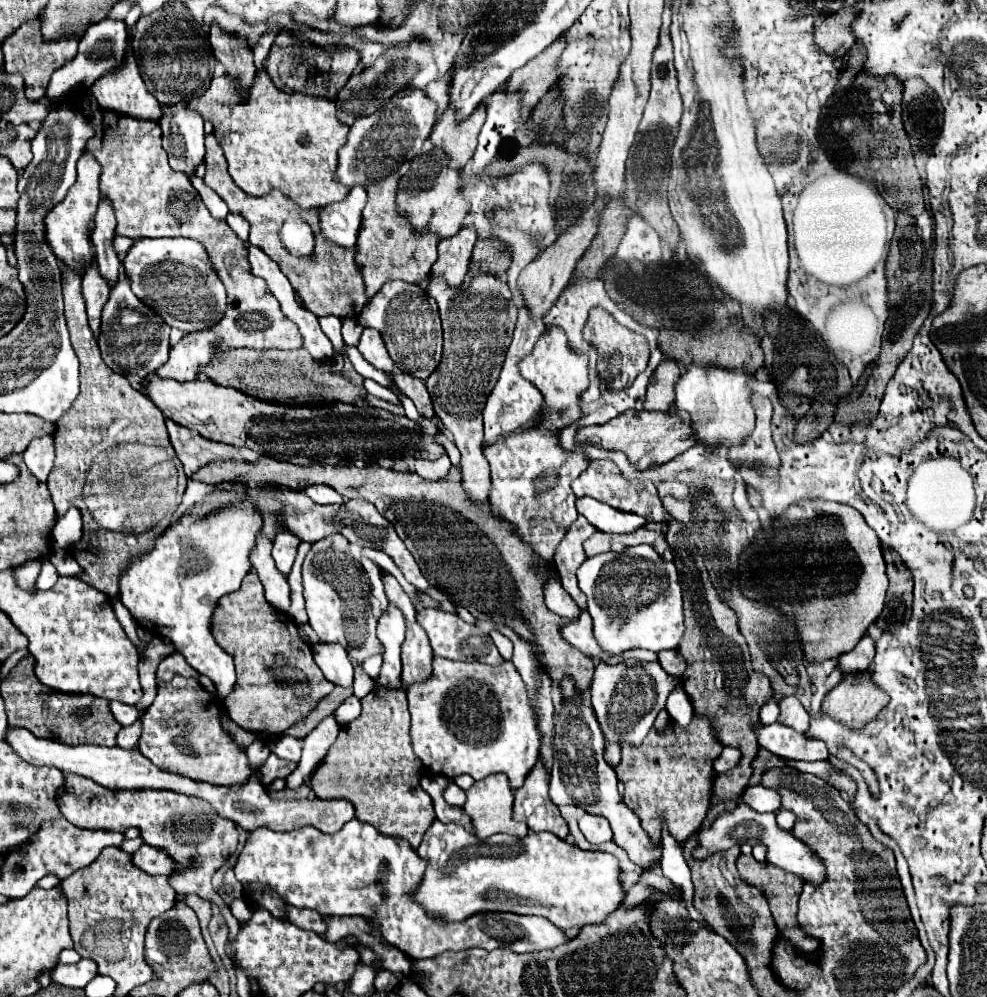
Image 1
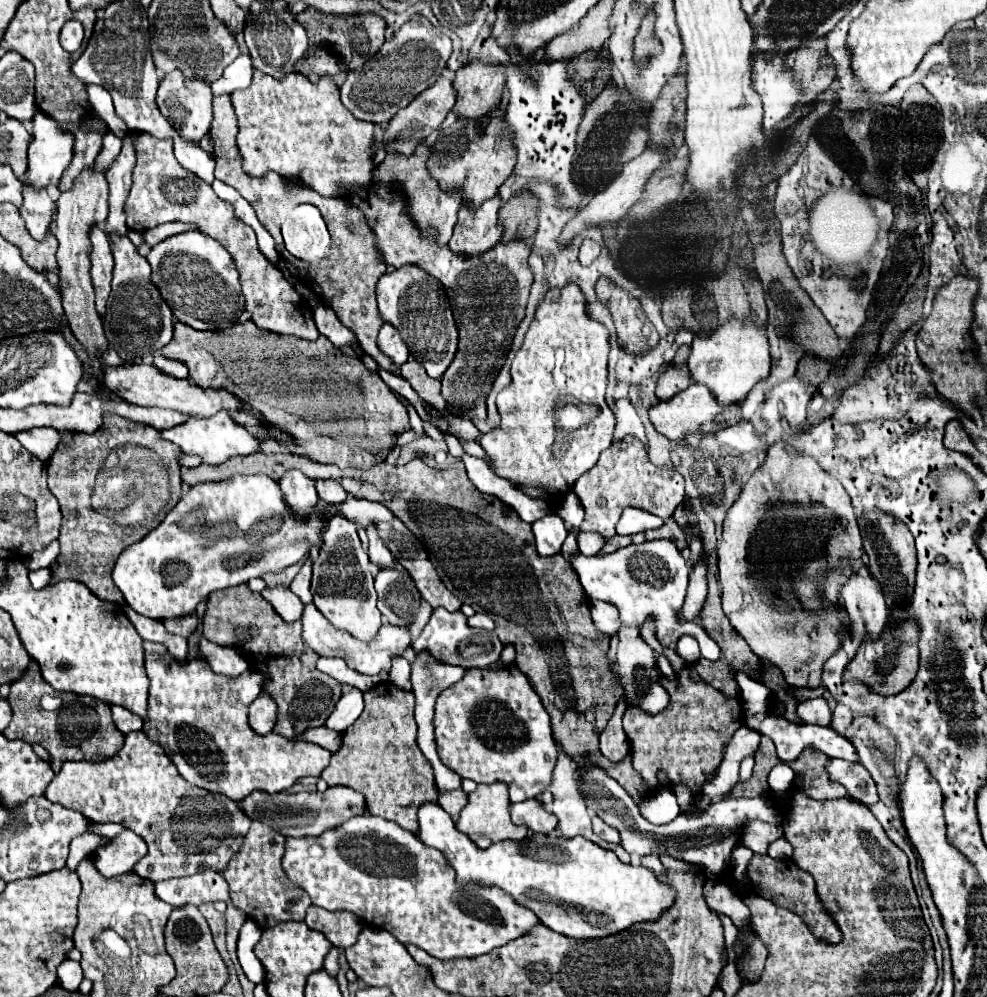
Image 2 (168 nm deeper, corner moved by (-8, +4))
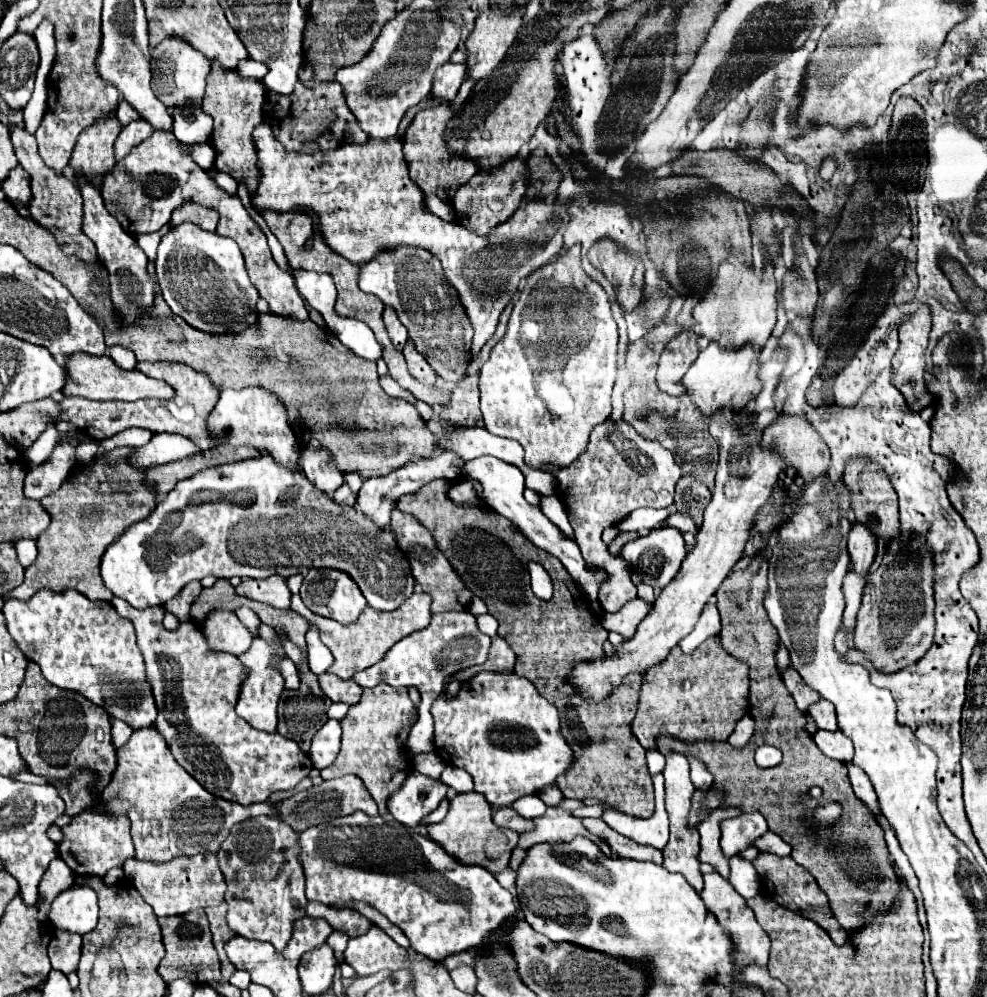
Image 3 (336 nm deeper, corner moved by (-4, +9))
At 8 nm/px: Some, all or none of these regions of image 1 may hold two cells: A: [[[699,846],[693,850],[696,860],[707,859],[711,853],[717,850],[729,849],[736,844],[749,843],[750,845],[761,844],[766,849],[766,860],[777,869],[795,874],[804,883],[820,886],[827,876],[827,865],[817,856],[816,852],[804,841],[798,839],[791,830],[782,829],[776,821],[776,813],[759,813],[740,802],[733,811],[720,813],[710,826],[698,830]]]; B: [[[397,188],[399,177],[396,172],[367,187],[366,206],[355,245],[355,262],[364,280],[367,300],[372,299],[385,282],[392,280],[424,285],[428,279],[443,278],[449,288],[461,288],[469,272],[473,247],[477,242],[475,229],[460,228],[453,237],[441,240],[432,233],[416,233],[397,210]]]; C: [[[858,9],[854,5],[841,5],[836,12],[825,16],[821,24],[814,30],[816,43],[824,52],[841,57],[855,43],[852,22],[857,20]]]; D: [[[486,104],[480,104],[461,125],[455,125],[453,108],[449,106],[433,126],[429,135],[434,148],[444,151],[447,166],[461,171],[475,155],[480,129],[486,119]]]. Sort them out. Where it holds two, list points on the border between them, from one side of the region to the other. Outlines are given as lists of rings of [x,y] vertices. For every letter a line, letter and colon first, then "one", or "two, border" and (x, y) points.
A: one
B: two, border (439, 240), (436, 245), (436, 257), (430, 267), (429, 278)
C: one
D: one

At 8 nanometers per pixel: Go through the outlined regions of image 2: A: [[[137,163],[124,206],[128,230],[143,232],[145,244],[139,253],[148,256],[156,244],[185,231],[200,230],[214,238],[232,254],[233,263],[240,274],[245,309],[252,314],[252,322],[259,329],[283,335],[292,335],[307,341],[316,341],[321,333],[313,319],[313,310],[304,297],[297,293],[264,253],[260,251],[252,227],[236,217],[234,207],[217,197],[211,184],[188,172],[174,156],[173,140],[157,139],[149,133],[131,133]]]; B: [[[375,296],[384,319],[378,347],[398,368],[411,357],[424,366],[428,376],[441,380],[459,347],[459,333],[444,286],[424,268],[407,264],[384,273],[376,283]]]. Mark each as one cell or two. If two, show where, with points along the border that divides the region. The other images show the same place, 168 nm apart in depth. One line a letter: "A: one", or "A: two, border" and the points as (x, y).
A: two, border (198, 228), (194, 223), (174, 220), (156, 225), (143, 232)
B: two, border (384, 322), (389, 322), (397, 330), (410, 356)

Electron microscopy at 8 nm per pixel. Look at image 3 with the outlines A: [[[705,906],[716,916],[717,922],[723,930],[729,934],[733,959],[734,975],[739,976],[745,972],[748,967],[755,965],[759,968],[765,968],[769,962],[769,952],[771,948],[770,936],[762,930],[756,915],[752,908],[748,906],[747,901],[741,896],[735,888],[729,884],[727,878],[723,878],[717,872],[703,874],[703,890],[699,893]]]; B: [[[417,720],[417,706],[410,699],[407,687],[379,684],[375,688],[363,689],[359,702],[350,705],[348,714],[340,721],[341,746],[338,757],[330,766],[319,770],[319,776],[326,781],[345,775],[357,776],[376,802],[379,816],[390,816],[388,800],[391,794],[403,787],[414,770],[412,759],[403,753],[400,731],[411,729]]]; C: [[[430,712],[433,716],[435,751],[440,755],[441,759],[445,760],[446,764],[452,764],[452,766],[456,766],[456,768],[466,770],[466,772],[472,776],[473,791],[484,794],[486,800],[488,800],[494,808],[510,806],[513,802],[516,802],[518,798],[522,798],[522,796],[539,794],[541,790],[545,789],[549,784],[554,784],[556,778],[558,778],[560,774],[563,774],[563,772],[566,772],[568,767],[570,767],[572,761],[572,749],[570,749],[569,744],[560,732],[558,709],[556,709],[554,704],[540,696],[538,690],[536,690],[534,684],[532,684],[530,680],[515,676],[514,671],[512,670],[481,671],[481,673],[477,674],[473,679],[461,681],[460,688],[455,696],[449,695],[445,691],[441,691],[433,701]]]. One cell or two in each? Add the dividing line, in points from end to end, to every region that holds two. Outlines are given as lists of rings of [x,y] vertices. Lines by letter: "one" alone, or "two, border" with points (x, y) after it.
A: one
B: one
C: one

